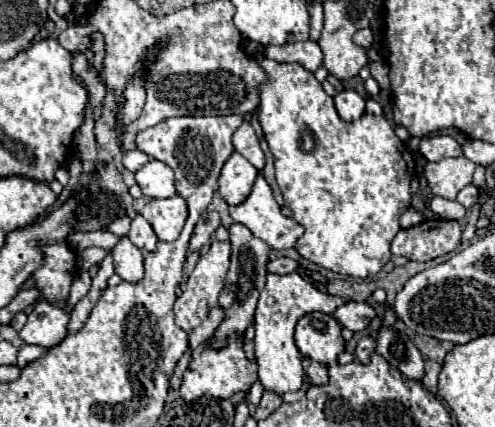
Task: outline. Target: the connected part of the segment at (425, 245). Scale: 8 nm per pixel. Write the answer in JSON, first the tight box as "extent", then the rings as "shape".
{"extent":[392,220,462,262],"shape":[[[424,220],[418,226],[400,230],[392,242],[392,252],[416,262],[454,252],[461,243],[462,228],[456,220]]]}

